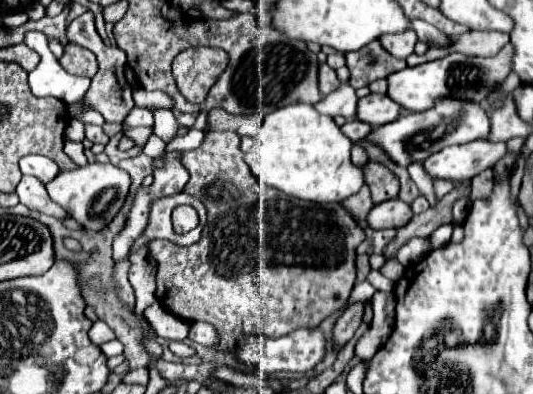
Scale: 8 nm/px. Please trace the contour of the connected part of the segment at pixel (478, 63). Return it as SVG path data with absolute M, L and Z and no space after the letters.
M507 43L495 57L467 57L463 53L449 53L443 59L429 61L417 67L405 67L387 77L387 97L407 111L425 111L433 107L437 97L457 97L485 103L491 89L505 81L511 73L511 43Z

